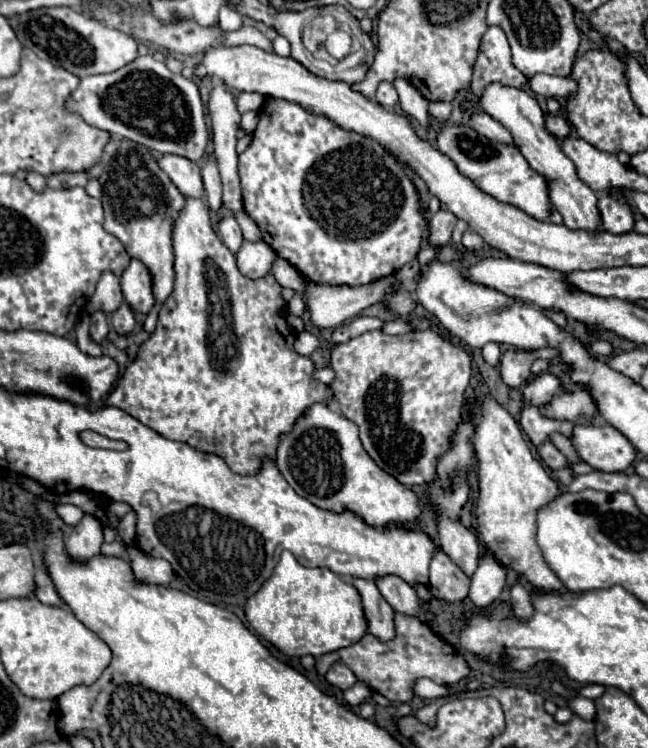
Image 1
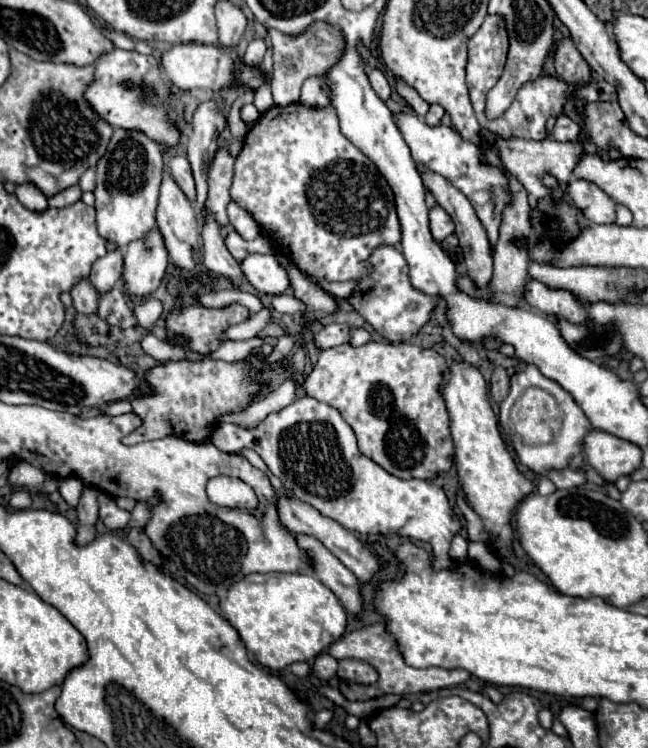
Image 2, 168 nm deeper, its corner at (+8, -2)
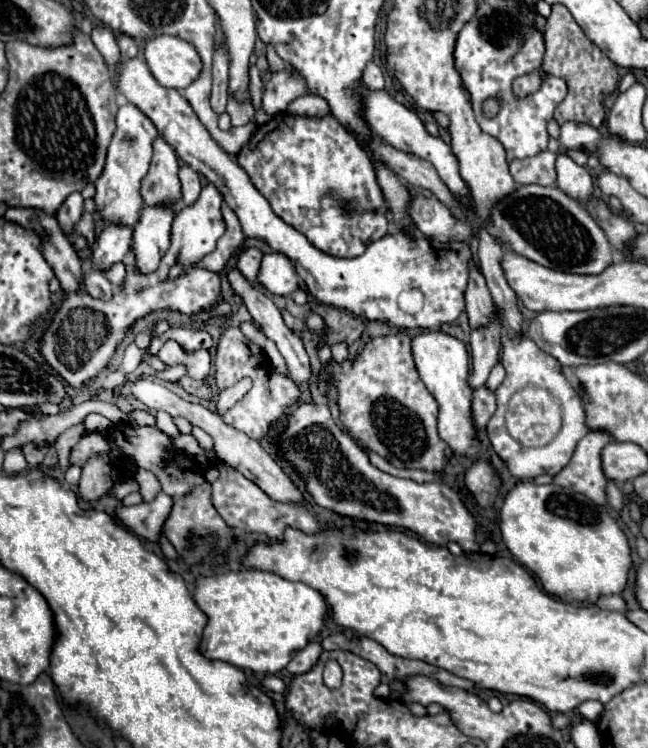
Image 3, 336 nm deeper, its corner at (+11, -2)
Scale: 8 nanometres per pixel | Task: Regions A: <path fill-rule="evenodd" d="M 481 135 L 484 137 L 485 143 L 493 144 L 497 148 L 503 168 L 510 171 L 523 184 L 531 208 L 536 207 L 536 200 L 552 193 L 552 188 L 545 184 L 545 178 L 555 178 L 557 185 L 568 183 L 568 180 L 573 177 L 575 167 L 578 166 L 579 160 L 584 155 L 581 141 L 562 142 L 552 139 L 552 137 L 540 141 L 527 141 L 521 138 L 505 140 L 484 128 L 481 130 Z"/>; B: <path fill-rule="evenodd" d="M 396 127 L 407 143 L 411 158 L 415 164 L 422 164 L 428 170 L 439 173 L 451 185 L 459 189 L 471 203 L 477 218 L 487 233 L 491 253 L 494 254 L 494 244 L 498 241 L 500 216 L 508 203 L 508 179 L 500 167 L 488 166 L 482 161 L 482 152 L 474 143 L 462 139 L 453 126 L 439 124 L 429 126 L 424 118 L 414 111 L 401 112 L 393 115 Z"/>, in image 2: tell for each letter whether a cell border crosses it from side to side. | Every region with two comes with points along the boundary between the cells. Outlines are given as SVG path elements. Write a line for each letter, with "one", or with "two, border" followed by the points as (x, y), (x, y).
A: one
B: one

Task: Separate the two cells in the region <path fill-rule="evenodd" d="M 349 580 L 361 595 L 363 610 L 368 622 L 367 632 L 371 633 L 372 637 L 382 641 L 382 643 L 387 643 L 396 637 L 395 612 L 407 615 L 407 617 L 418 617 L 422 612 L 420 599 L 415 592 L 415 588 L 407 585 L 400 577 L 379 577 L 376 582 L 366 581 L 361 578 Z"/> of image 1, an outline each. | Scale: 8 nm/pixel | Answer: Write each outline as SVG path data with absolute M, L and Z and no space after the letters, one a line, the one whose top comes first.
M379 577L376 585L396 613L407 615L407 617L418 617L421 614L422 607L415 588L407 585L400 577Z
M349 579L350 583L357 588L363 602L363 610L367 617L367 632L376 637L382 643L394 640L395 612L387 603L385 597L379 592L376 582L363 579Z

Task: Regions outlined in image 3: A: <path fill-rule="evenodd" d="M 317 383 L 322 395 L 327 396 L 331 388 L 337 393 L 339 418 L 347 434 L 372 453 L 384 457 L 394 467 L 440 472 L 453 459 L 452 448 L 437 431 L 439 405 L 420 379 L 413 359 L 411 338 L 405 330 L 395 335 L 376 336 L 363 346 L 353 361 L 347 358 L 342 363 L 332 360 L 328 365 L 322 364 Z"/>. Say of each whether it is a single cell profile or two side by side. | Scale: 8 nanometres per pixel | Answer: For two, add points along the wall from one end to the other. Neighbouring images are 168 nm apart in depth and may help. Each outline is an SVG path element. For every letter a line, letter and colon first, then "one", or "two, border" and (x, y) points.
A: one

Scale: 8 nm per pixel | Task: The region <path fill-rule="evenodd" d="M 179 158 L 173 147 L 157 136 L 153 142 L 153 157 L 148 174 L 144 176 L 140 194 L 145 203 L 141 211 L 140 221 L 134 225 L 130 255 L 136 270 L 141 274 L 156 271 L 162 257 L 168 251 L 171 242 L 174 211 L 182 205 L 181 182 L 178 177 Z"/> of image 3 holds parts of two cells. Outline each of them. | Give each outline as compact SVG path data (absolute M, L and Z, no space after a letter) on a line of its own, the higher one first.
M157 136L153 142L150 168L142 180L140 189L145 206L169 207L176 210L182 205L179 162L173 147L170 147L163 137Z
M147 207L141 211L140 221L134 225L130 255L141 274L156 271L171 242L174 209Z

